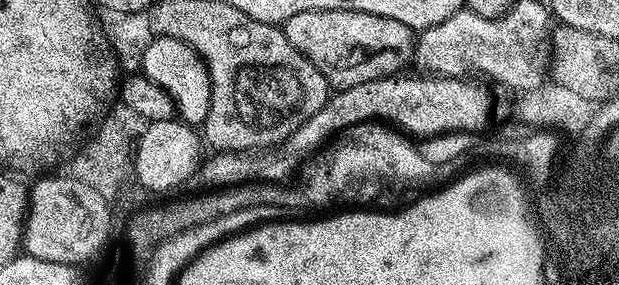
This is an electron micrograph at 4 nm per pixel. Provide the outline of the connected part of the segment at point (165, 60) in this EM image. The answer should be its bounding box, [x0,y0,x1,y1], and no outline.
[140,36,211,127]

